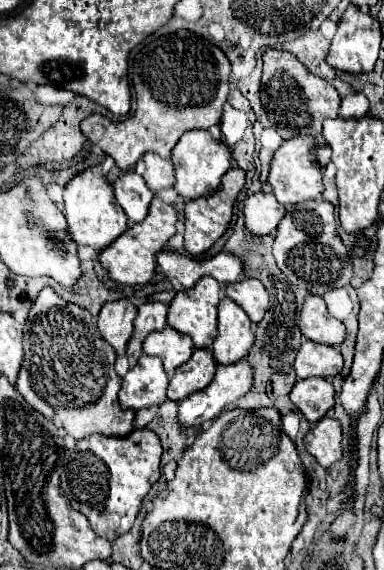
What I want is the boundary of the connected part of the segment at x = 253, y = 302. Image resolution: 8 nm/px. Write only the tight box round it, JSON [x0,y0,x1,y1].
[224,278,268,322]

